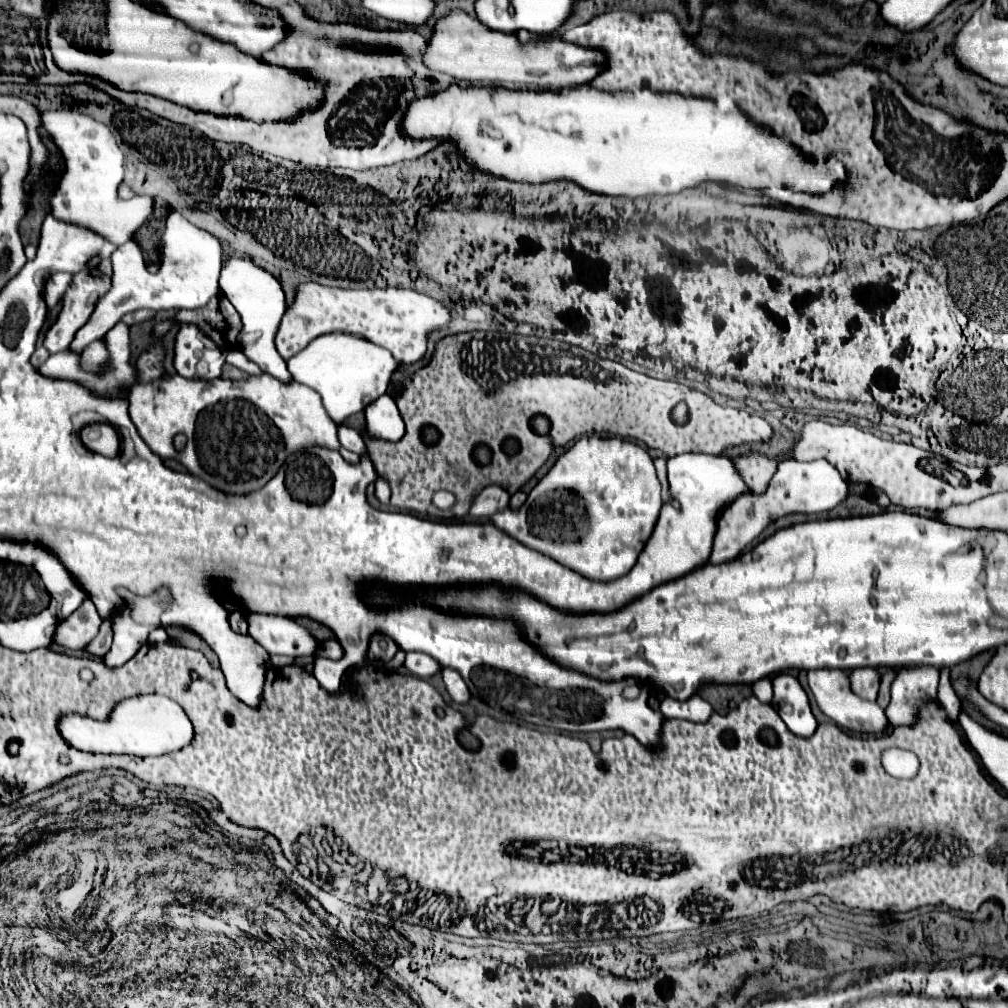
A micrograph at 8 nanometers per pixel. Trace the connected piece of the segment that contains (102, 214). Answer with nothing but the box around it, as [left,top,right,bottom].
[43,109,153,247]

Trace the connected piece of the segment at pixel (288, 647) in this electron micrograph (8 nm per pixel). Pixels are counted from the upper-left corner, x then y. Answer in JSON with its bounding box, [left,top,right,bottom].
[247,613,317,657]

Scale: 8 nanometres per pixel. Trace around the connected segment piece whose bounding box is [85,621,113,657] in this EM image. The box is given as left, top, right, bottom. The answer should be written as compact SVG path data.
M103 621L99 635L97 635L89 645L87 645L85 651L91 653L93 657L103 657L103 655L109 651L109 647L111 647L111 637L113 637L111 625L109 625L107 621Z

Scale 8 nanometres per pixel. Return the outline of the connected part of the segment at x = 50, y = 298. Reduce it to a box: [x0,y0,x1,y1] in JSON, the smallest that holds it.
[44,273,71,311]

